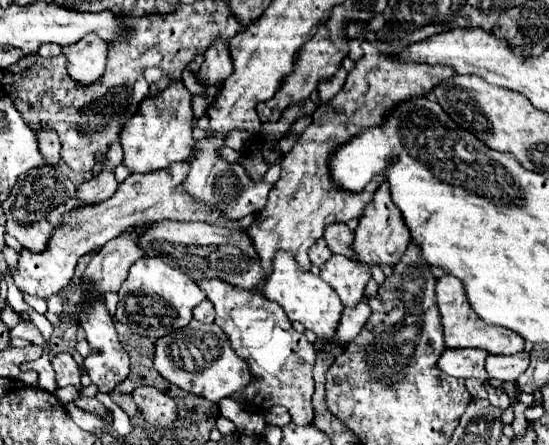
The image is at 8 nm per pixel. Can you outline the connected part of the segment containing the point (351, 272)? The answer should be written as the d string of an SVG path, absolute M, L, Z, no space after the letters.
M332 255L328 263L320 267L320 277L336 291L344 307L354 307L364 297L370 271L348 257Z

